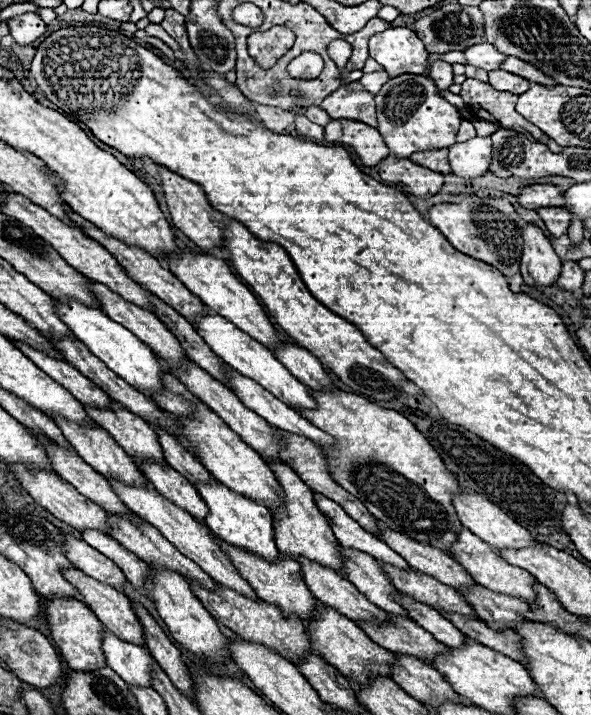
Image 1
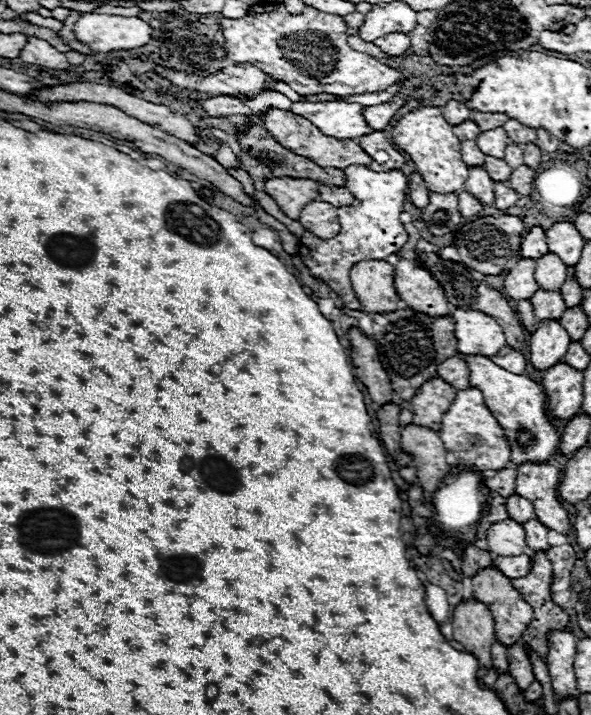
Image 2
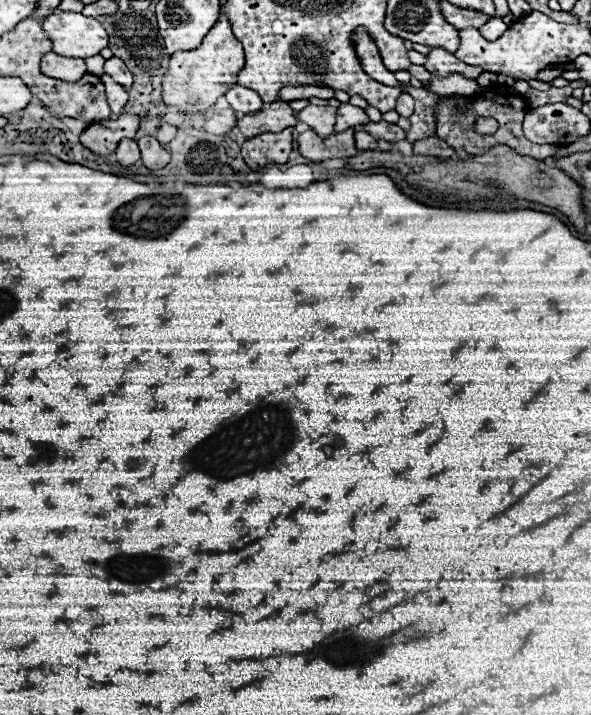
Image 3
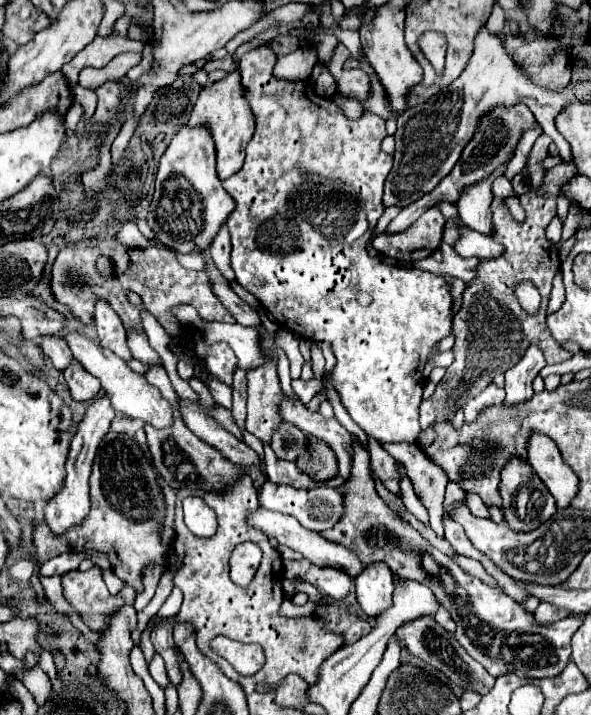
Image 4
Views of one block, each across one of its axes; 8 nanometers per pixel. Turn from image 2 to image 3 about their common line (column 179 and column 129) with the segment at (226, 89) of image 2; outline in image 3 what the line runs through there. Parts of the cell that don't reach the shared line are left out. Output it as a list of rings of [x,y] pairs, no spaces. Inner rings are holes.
[[[112,56],[110,60],[106,60],[106,64],[104,64],[104,72],[110,74],[110,76],[112,76],[118,84],[122,84],[124,88],[130,88],[130,84],[132,84],[132,74],[128,72],[126,64],[124,64],[120,58]]]

